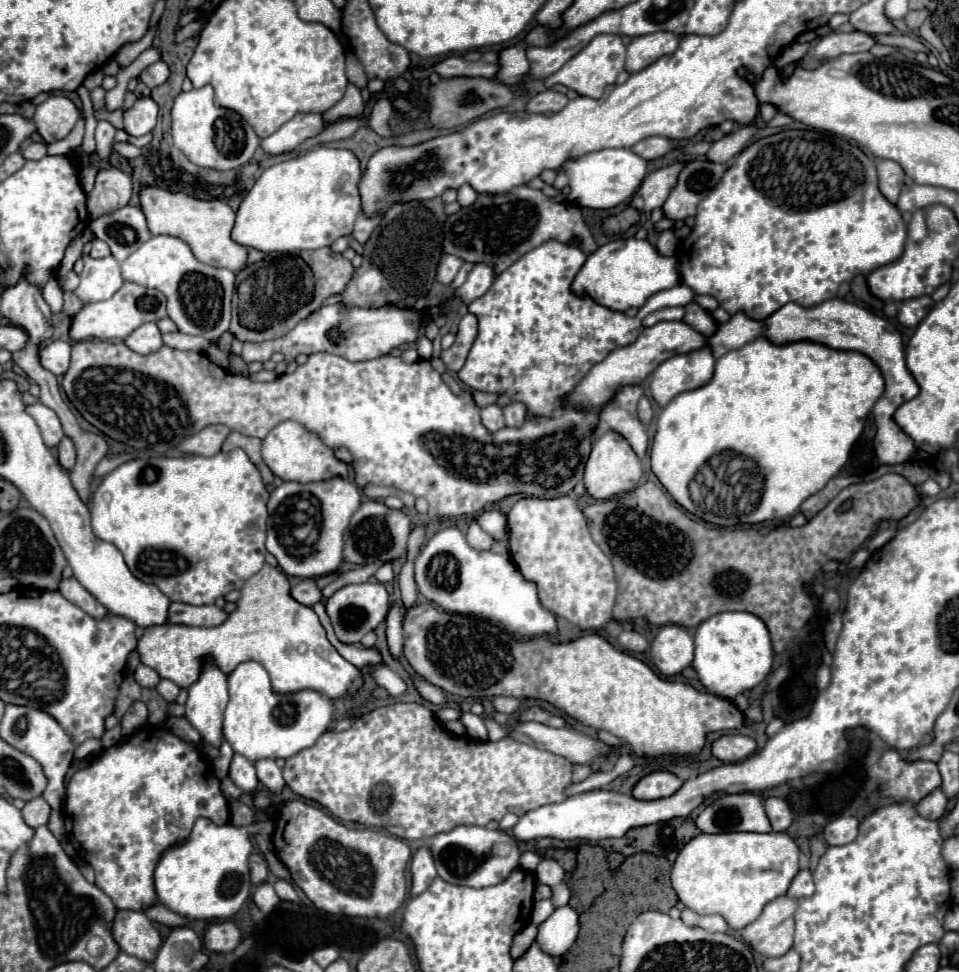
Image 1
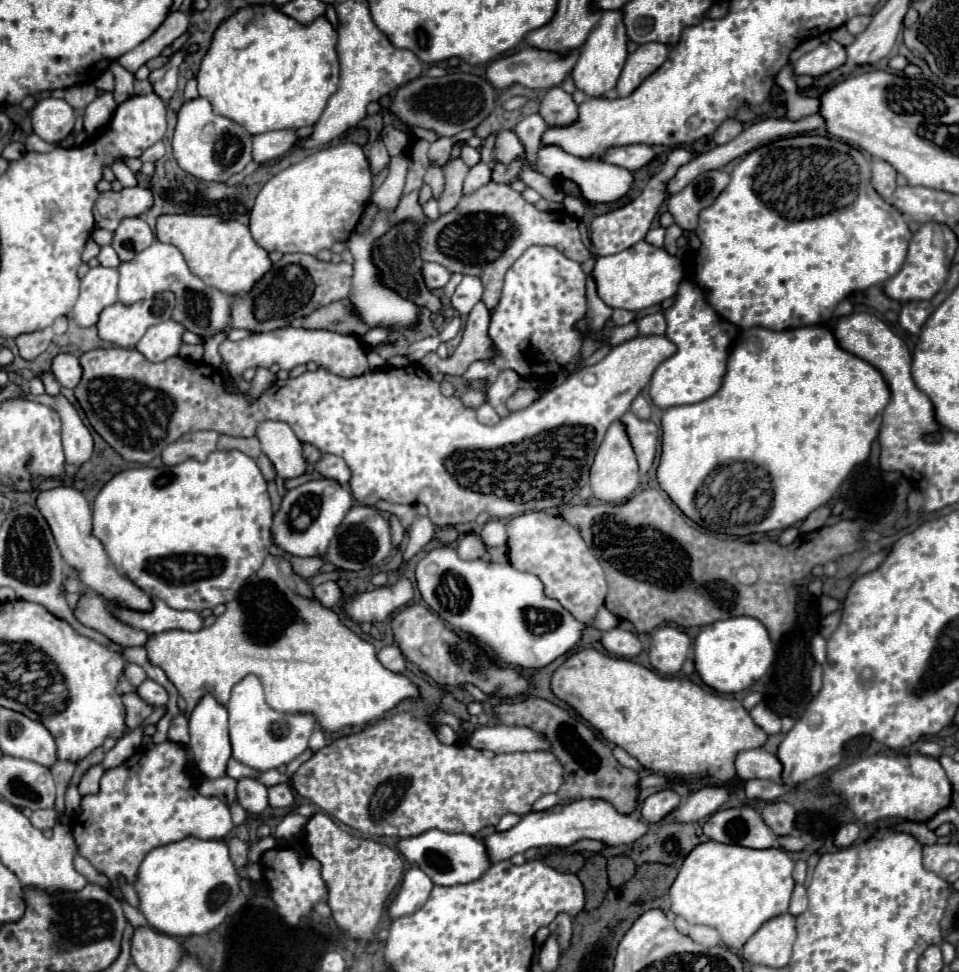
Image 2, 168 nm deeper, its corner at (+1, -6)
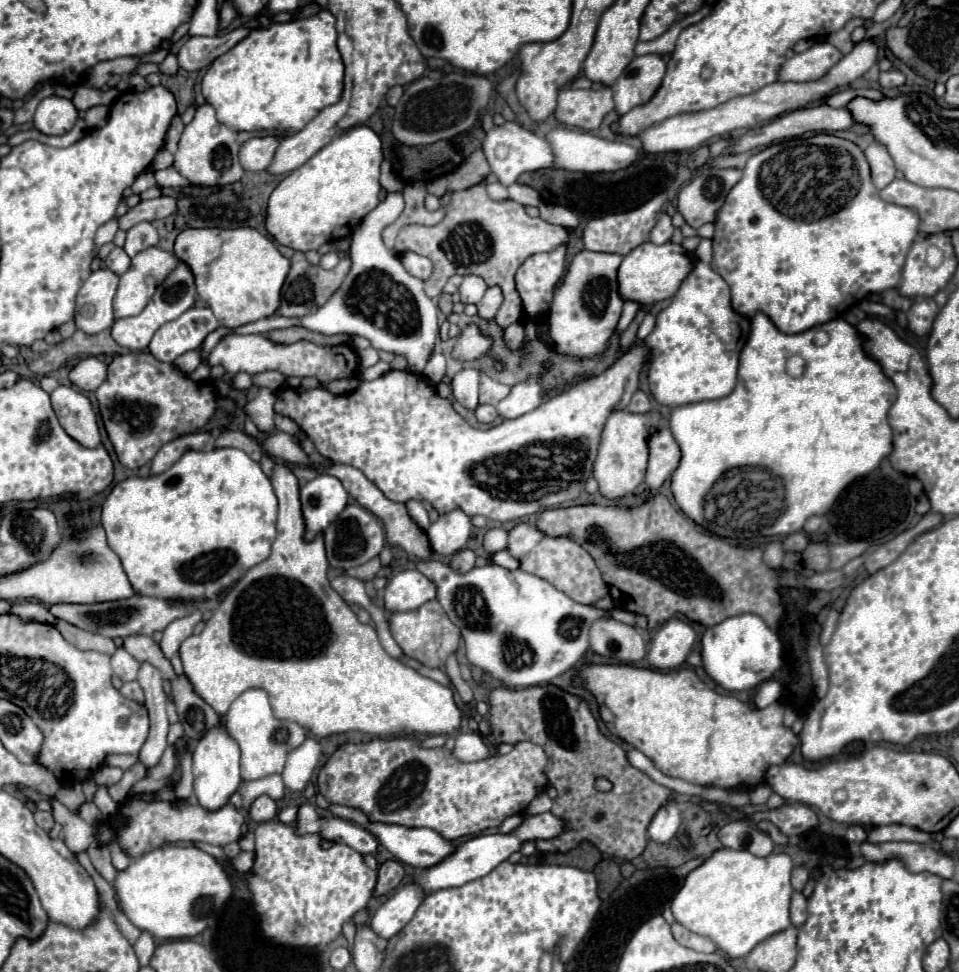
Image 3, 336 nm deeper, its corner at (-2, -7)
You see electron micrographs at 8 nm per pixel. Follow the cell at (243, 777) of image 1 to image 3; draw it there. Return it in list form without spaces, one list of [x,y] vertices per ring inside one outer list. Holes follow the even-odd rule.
[[[262,795],[254,801],[254,805],[250,807],[250,819],[256,821],[256,823],[264,823],[264,821],[272,821],[276,815],[278,815],[278,807],[276,807],[276,801]]]

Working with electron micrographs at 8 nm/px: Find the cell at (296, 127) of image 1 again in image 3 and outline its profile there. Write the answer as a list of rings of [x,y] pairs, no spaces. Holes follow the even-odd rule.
[[[252,137],[240,145],[240,165],[246,171],[264,171],[278,147],[276,137]]]

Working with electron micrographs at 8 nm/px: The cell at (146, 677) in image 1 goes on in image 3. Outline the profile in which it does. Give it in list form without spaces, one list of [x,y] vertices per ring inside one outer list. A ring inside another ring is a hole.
[[[118,649],[112,657],[110,657],[110,665],[112,665],[112,673],[116,677],[120,677],[122,681],[134,681],[140,669],[140,661],[136,661],[126,649]]]

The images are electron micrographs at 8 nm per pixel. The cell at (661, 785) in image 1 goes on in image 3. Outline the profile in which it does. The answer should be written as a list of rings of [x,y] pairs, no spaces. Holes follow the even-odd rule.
[[[666,803],[664,807],[660,807],[660,811],[654,815],[650,827],[648,827],[648,837],[654,841],[654,843],[668,843],[678,827],[680,827],[680,809],[676,803]]]

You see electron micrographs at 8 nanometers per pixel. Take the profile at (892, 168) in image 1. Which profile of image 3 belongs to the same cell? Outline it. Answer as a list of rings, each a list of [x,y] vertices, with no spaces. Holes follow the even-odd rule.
[[[872,141],[866,151],[864,151],[868,163],[870,163],[870,171],[872,171],[872,181],[874,185],[880,189],[880,187],[886,187],[894,177],[896,177],[896,167],[894,167],[894,161],[888,153],[888,149],[880,143],[880,141]]]

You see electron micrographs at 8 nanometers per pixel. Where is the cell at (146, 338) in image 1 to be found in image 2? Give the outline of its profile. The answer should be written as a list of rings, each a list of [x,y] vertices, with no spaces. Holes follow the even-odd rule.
[[[173,320],[151,326],[145,336],[137,342],[137,350],[151,362],[163,362],[177,354],[181,346],[181,334],[185,328]]]

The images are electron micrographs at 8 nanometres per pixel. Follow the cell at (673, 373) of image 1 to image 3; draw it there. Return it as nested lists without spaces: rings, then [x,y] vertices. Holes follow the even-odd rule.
[[[698,261],[696,269],[680,285],[674,301],[656,315],[654,331],[644,339],[644,345],[650,349],[648,361],[648,387],[654,399],[666,407],[678,407],[686,403],[720,399],[732,393],[738,373],[738,355],[750,333],[748,317],[736,313],[730,303],[728,283],[708,265]]]

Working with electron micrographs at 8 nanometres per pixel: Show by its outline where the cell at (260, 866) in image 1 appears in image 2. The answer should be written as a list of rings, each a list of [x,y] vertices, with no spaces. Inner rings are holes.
[[[231,838],[229,840],[229,852],[233,854],[233,862],[237,868],[247,866],[247,846],[245,842],[241,842],[239,838]]]

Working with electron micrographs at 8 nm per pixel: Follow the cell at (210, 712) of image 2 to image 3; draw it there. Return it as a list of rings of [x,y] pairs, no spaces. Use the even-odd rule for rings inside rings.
[[[214,727],[194,747],[194,795],[202,809],[218,811],[228,805],[230,797],[238,791],[240,777],[240,747],[226,733],[224,727]]]

